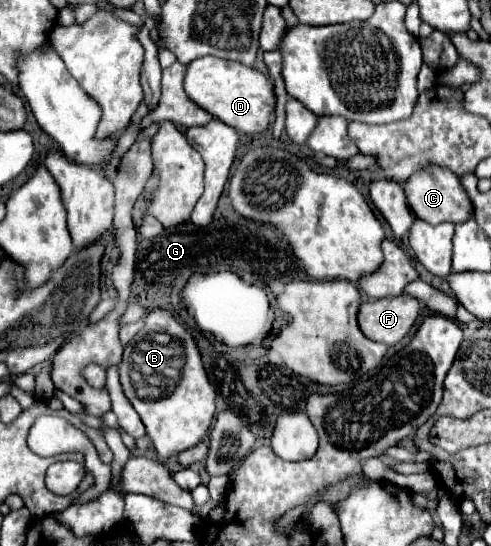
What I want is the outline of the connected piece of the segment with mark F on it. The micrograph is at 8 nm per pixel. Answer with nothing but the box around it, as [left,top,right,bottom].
[357,295,421,345]

